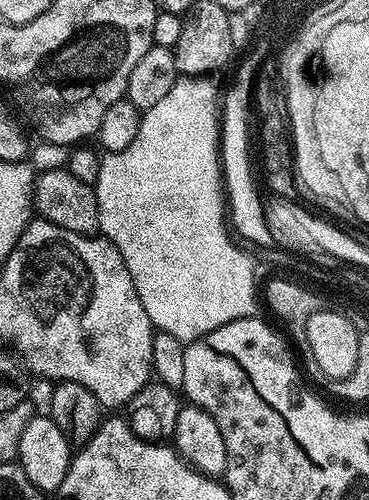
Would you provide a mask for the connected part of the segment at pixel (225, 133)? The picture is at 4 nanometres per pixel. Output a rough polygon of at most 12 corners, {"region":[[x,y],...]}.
{"region":[[253,82],[233,83],[220,119],[231,226],[275,246],[246,145]]}

